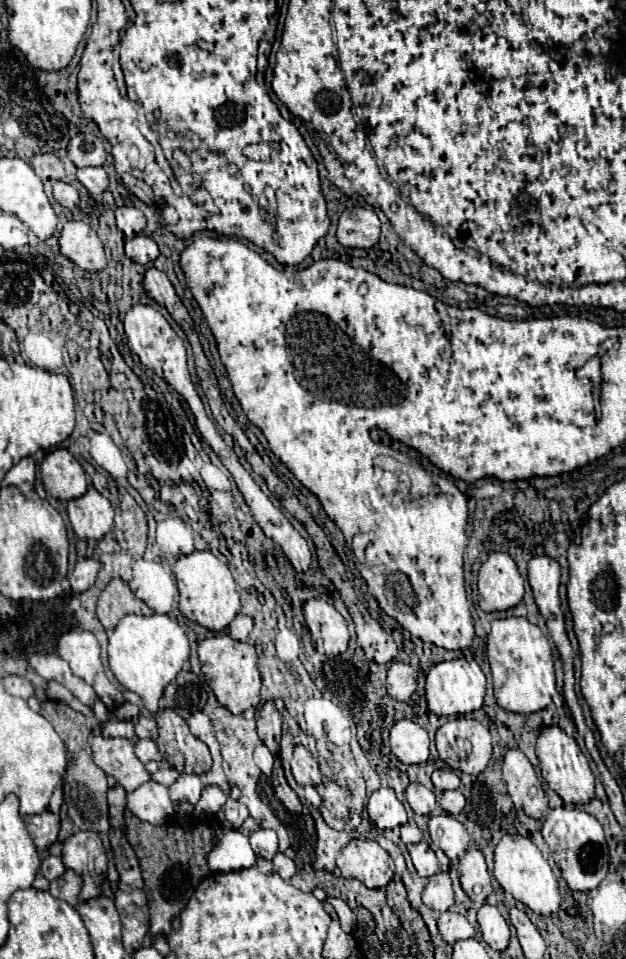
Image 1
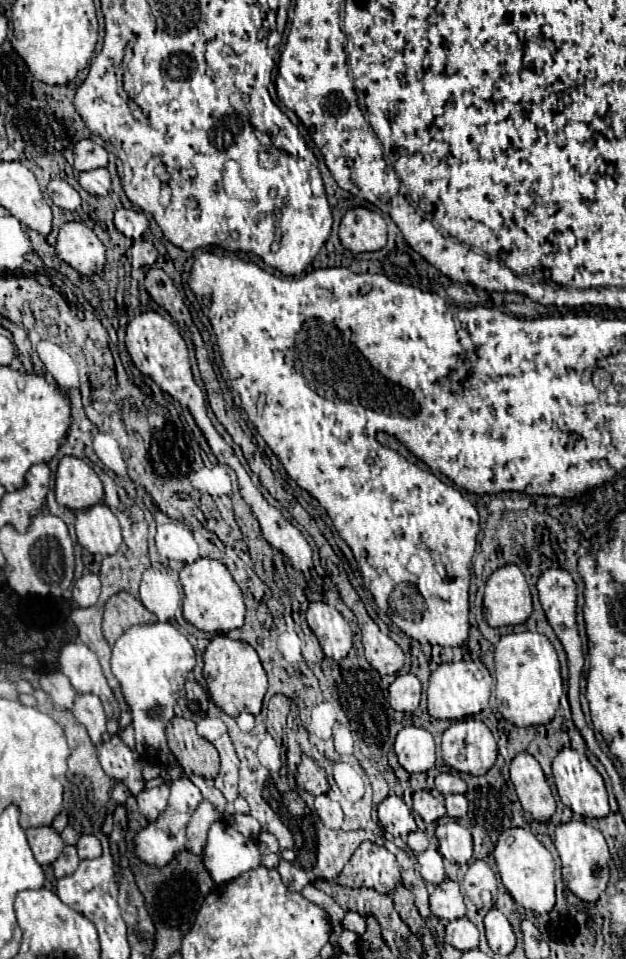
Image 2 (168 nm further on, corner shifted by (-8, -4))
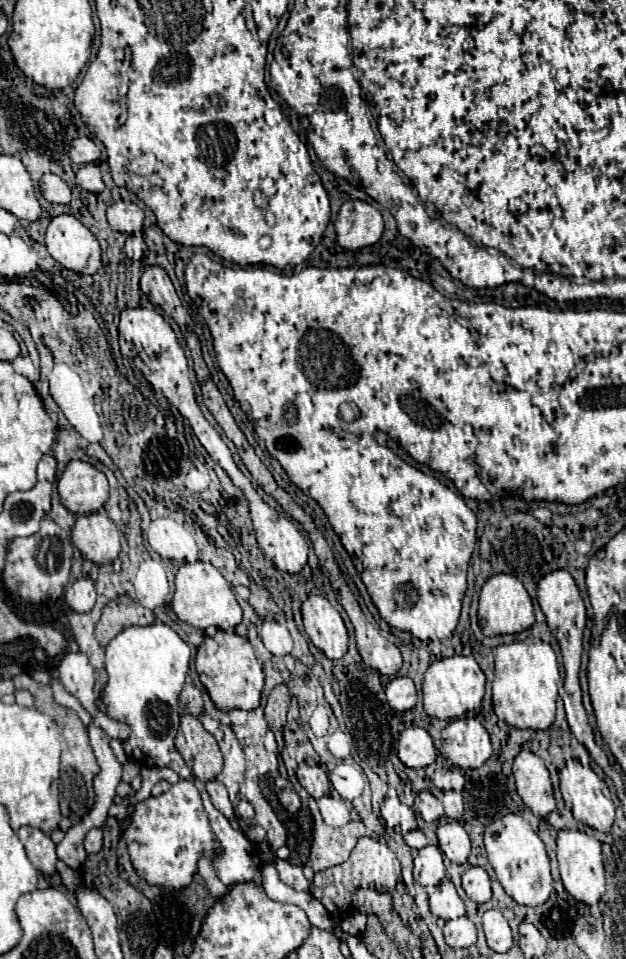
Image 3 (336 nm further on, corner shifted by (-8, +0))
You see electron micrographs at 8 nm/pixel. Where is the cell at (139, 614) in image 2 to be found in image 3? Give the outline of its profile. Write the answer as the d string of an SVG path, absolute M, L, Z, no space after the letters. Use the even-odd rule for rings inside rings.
M118 596L104 606L102 618L96 624L94 636L96 636L100 646L108 646L108 642L116 634L120 634L124 628L128 628L128 626L148 626L148 624L154 624L154 622L156 622L156 616L154 616L152 610L142 608L138 602L134 602L128 596Z

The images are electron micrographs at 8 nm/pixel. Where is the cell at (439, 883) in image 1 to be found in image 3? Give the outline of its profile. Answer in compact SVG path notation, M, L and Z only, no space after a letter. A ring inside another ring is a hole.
M444 880L436 888L432 888L428 894L430 894L430 912L434 916L442 920L452 920L466 914L464 902L450 880Z

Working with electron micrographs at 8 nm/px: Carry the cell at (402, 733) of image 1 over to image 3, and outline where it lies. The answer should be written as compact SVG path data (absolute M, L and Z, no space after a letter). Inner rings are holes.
M406 728L400 734L398 758L408 768L426 768L436 760L436 748L424 728Z

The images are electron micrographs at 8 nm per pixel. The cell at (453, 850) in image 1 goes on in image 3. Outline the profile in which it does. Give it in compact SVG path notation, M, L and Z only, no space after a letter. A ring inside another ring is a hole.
M458 820L442 822L436 830L440 840L440 850L448 856L450 862L466 864L470 854L470 838Z

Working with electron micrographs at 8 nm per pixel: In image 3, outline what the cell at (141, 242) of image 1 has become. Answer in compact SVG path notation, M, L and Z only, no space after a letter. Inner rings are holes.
M143 222L142 230L134 232L134 234L126 234L127 239L123 247L126 257L131 260L142 260L147 254L148 247L143 238Z

